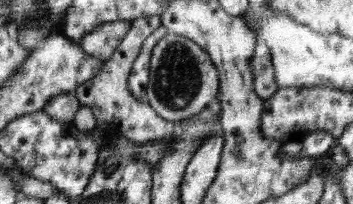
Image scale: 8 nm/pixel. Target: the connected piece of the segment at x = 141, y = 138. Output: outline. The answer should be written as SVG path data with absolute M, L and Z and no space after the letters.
M147 16L132 22L132 27L126 34L119 48L108 58L102 69L96 74L89 85L79 87L76 92L80 106L86 106L93 111L95 120L104 122L110 133L118 131L123 137L134 143L148 143L168 137L175 124L164 119L153 110L146 101L137 99L128 87L128 79L131 76L132 66L135 64L137 55L140 53L143 41L157 28L162 26L159 16Z

